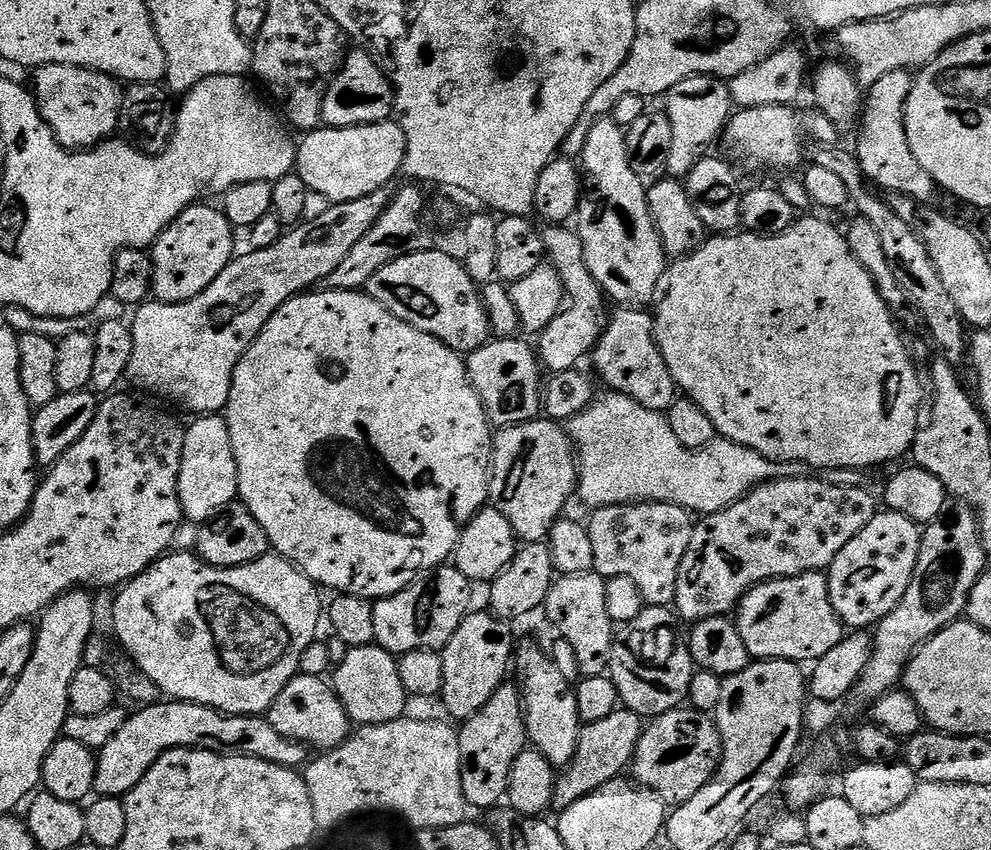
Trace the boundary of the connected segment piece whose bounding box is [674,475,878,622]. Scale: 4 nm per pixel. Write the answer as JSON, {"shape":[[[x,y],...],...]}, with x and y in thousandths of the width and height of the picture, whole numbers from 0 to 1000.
{"shape":[[[818,559],[813,562],[777,565],[773,569],[764,569],[737,595],[715,607],[706,607],[699,615],[696,642],[692,642],[692,652],[688,652],[688,666],[684,666],[681,724],[693,732],[735,725],[762,687],[835,671],[842,656],[850,652],[854,638],[858,638],[858,633],[867,628],[878,615],[878,609],[884,607],[886,588],[875,579],[875,573],[842,569],[831,565],[822,565]]]}

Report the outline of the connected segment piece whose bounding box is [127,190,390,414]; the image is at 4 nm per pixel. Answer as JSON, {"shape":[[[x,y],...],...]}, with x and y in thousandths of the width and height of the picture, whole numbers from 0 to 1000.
{"shape":[[[384,224],[373,228],[369,233],[361,233],[357,238],[345,238],[344,240],[335,240],[329,247],[329,252],[314,255],[311,264],[303,264],[299,269],[288,272],[287,279],[281,285],[276,285],[276,289],[268,289],[268,294],[250,294],[247,301],[239,300],[230,309],[228,318],[224,318],[224,322],[220,322],[220,327],[216,327],[216,332],[212,332],[212,336],[208,336],[208,341],[204,341],[204,346],[200,346],[200,351],[192,351],[183,358],[162,358],[160,355],[146,355],[136,364],[137,373],[131,376],[133,387],[133,396],[135,398],[135,412],[131,416],[131,431],[129,432],[128,446],[134,447],[141,456],[146,456],[149,461],[154,461],[163,469],[174,469],[182,480],[187,480],[190,485],[198,485],[194,487],[222,487],[229,481],[230,465],[232,464],[232,454],[234,453],[234,441],[240,431],[240,426],[248,416],[248,412],[258,401],[258,395],[268,384],[268,379],[272,379],[272,374],[282,362],[286,360],[290,353],[295,349],[304,347],[312,341],[318,340],[322,332],[330,331],[333,322],[337,322],[337,318],[341,313],[341,308],[345,308],[345,304],[349,304],[349,299],[353,299],[353,294],[357,294],[357,289],[361,289],[361,285],[365,285],[365,280],[369,280],[369,275],[373,271],[373,266],[377,266],[379,255],[386,249],[392,242],[394,231],[391,225]]]}

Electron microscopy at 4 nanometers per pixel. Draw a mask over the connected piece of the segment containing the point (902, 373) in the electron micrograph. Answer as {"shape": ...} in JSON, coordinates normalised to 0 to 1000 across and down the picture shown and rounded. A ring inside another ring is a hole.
{"shape":[[[815,252],[804,258],[789,275],[780,278],[763,278],[760,273],[750,271],[742,275],[715,276],[696,300],[677,307],[668,347],[660,362],[660,389],[662,406],[666,409],[668,421],[672,421],[672,431],[676,431],[676,440],[683,458],[693,469],[708,478],[710,486],[716,491],[716,496],[720,496],[724,514],[745,520],[769,534],[769,539],[805,544],[815,547],[819,553],[877,553],[876,551],[896,546],[907,536],[915,538],[919,533],[926,502],[924,484],[928,480],[928,452],[924,448],[920,419],[908,396],[909,387],[905,378],[886,346],[882,327],[878,327],[874,313],[870,313],[870,308],[862,304],[858,289],[852,284],[851,272],[847,267],[844,269],[836,259],[827,259],[824,254]]]}

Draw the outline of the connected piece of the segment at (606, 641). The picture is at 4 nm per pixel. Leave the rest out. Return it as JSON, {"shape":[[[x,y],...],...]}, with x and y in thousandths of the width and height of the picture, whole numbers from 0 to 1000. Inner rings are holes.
{"shape":[[[599,671],[574,678],[562,676],[555,699],[549,705],[548,724],[553,724],[554,732],[563,741],[563,748],[575,755],[586,796],[607,795],[615,789],[620,738],[618,720],[614,716],[613,689],[610,679]]]}

